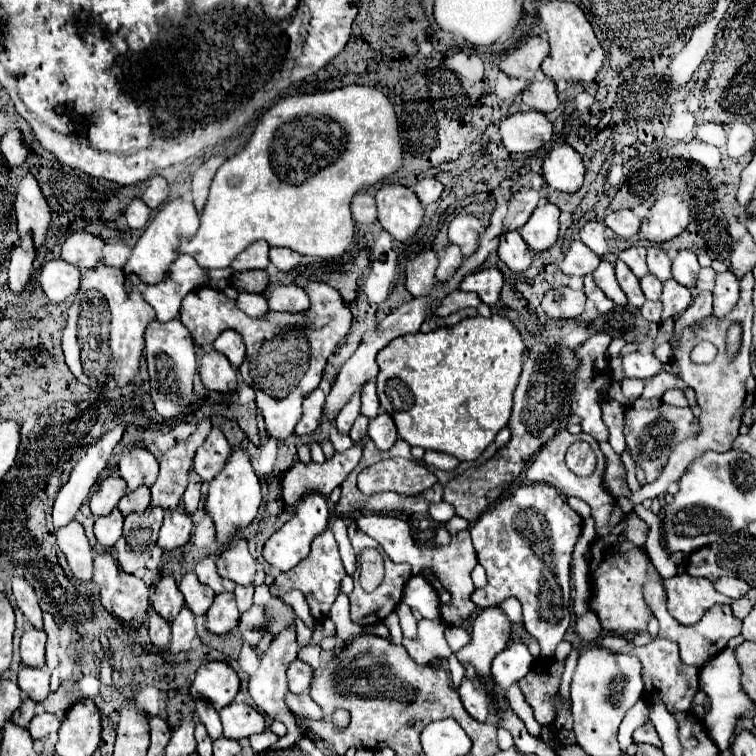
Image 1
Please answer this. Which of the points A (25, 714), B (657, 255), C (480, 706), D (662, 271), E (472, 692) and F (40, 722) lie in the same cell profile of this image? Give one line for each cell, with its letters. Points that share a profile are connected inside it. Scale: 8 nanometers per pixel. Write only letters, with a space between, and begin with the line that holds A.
A
B D
C E
F

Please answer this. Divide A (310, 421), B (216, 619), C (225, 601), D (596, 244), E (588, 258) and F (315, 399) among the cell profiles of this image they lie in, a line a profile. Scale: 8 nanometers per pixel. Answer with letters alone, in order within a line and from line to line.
A F
B C
D
E

